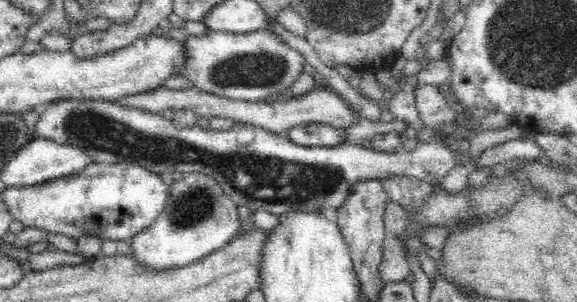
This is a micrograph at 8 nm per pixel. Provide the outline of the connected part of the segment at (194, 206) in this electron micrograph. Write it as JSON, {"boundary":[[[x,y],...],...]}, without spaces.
{"boundary":[[[186,172],[168,191],[170,200],[160,216],[129,240],[129,254],[140,267],[164,271],[189,266],[220,250],[244,230],[236,217],[237,204],[222,192],[213,178],[199,172]]]}

